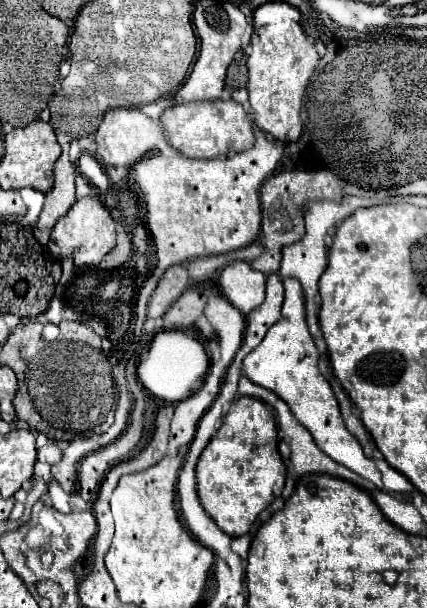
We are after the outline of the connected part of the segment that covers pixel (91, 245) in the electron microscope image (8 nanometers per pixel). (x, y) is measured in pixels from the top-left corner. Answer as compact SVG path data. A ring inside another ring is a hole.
M95 194L79 198L77 204L71 206L71 210L55 224L55 228L51 232L51 240L47 244L51 254L61 256L61 258L71 256L77 266L75 270L87 270L83 266L99 266L101 260L105 258L105 254L113 246L115 246L115 222ZM73 248L79 248L77 254L73 254Z

